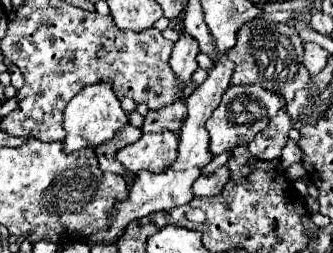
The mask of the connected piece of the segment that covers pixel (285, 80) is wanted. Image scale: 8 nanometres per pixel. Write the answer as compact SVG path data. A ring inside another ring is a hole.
M252 19L250 23L244 23L238 31L236 45L228 51L228 57L230 61L236 63L230 85L260 83L270 91L282 93L286 103L292 101L294 93L306 87L310 81L310 73L302 63L304 57L302 39L298 37L296 29L288 27L286 23L266 23L262 19Z

